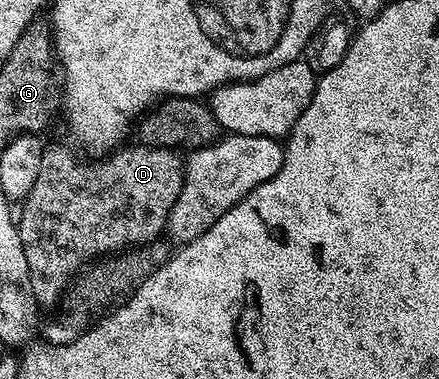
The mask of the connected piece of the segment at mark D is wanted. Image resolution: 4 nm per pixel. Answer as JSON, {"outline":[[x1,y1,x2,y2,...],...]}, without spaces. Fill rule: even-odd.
{"outline":[[132,144,118,147,100,159,89,159,93,161,80,161,65,145,49,145,44,150,35,185,20,206,21,217,19,213,16,218,23,255,27,255,27,289,38,306,55,304,69,277,76,278,90,263,130,247,146,246,147,241,165,233,165,223,185,178,182,154,175,149]]}

